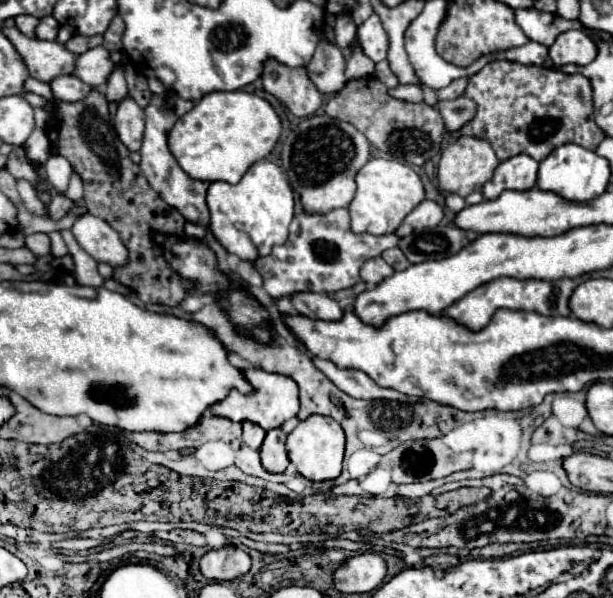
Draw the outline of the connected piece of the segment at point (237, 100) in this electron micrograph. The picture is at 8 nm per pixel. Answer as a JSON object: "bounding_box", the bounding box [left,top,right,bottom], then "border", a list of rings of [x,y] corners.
{"bounding_box":[169,90,281,182],"border":[[[243,90],[205,94],[195,106],[177,120],[169,132],[169,148],[179,166],[195,180],[229,182],[243,178],[247,168],[265,158],[281,136],[281,120],[275,108],[257,94]]]}

